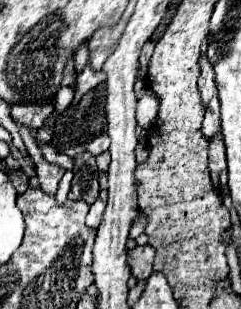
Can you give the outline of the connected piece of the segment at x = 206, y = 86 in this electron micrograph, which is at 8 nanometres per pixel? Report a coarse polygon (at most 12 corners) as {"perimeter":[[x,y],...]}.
{"perimeter":[[199,58],[199,92],[207,104],[217,92],[213,66]]}

